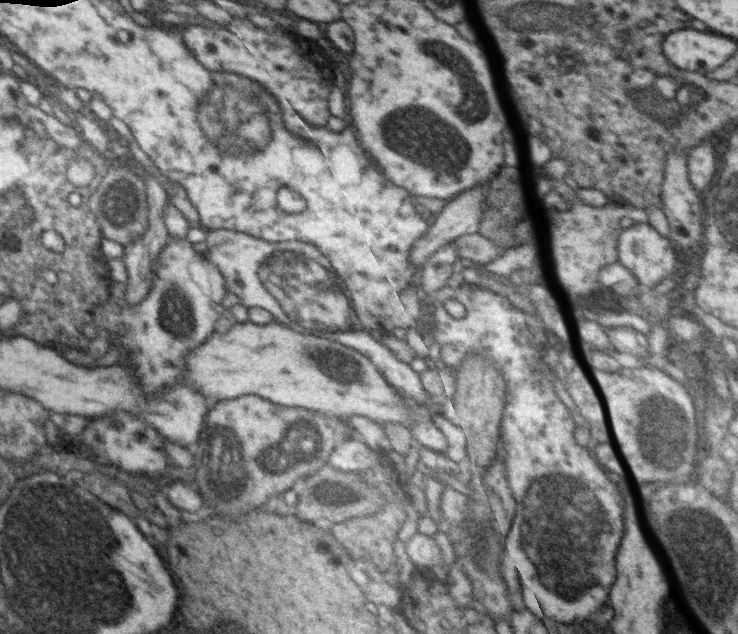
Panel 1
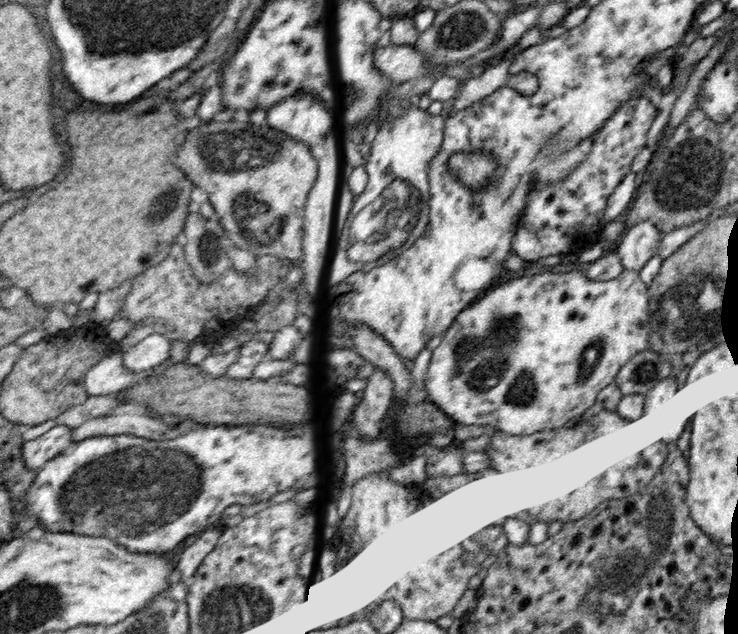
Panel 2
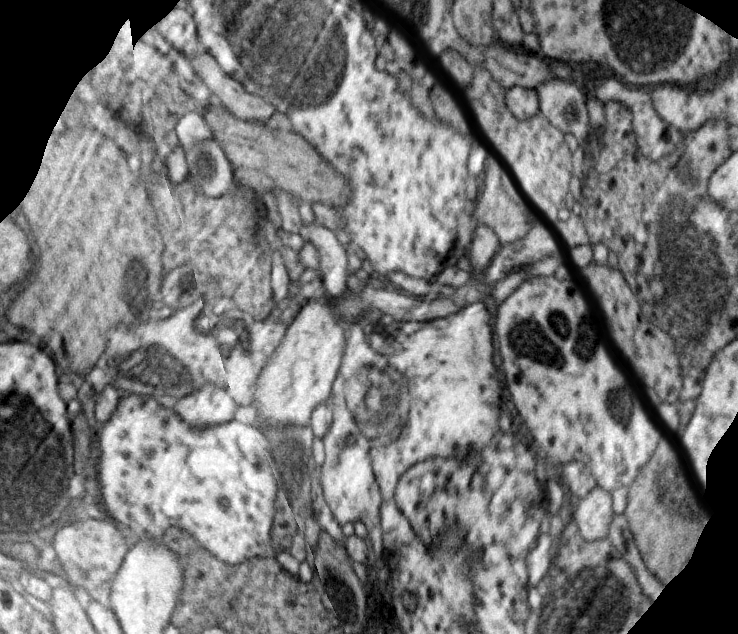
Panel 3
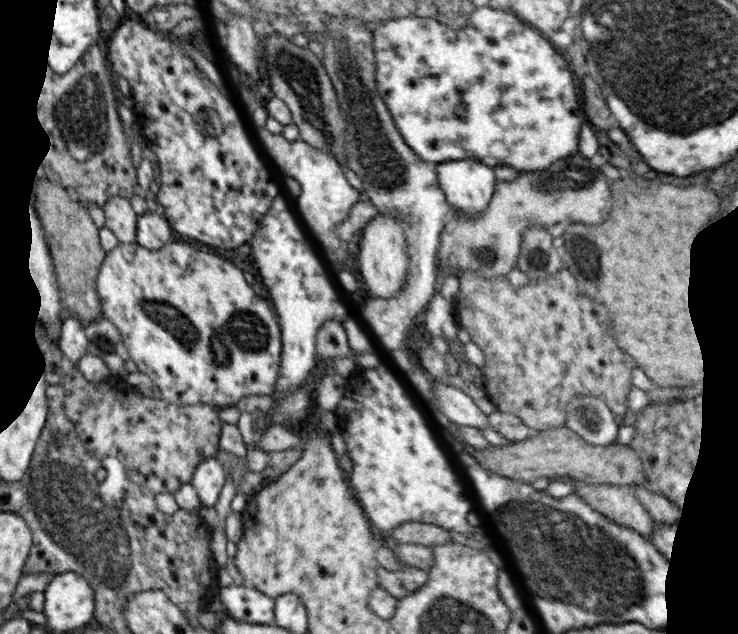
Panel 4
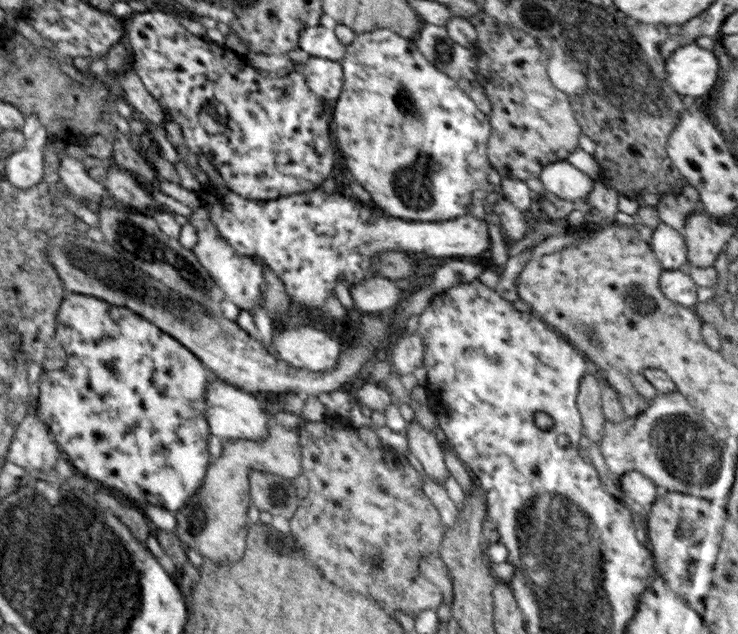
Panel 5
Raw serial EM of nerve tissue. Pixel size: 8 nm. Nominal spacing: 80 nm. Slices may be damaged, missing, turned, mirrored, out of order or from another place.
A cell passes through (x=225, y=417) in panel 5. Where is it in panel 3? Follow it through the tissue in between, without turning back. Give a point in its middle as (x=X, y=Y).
(x=208, y=405)

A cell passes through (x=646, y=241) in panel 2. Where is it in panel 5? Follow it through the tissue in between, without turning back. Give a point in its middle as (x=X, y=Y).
(x=320, y=42)

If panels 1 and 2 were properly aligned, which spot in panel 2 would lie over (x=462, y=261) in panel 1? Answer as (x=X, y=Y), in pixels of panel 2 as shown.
(x=361, y=388)

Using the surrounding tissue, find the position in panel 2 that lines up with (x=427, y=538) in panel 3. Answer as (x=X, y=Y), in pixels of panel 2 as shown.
(x=506, y=146)

